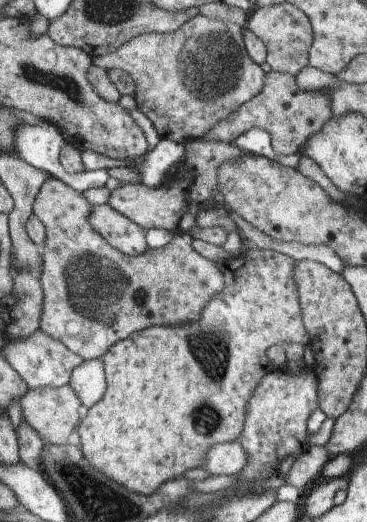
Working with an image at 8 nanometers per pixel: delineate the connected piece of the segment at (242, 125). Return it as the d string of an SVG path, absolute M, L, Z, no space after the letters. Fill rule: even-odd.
M272 70L267 73L267 81L258 96L243 104L238 111L230 114L226 121L216 125L202 139L231 142L250 128L263 128L270 134L275 154L288 156L300 153L304 141L311 134L318 132L330 117L330 102L325 93L301 92L291 74Z

